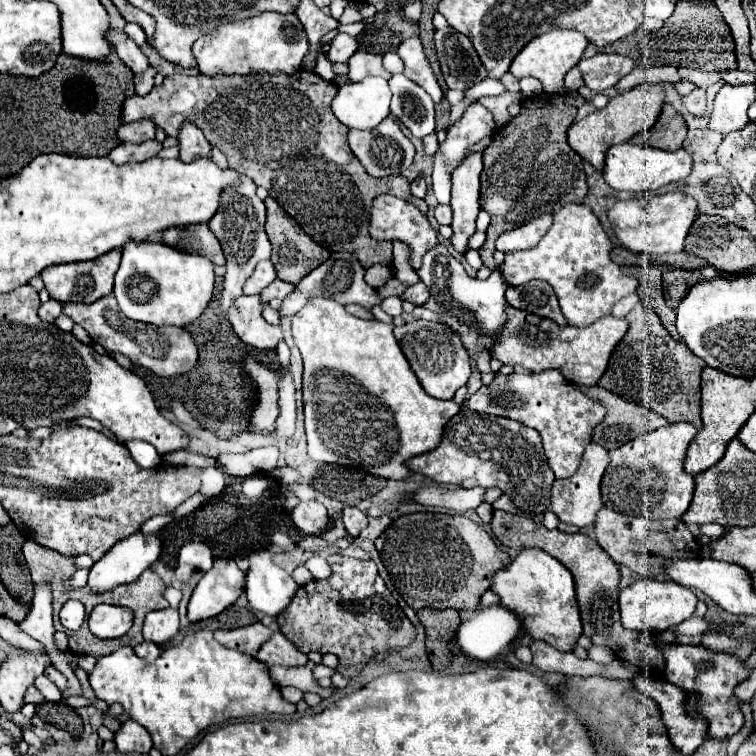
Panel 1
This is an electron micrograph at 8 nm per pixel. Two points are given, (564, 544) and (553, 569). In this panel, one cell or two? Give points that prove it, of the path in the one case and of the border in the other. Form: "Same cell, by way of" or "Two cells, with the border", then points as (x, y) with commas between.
Two cells, with the border (519, 551), (520, 549), (530, 547), (540, 548), (547, 552), (547, 554), (552, 554), (563, 566), (569, 569), (569, 572), (573, 575), (581, 617)

